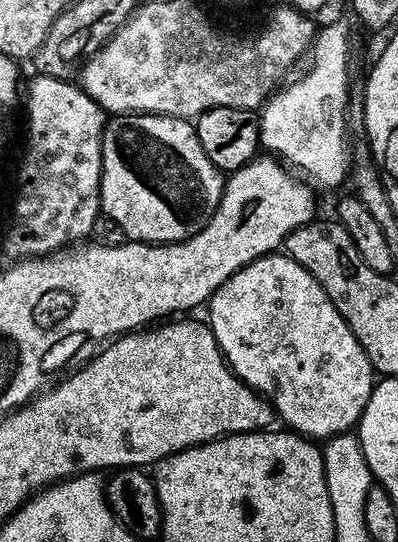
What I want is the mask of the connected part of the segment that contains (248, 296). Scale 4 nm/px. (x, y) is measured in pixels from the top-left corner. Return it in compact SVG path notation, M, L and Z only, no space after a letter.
M285 253L261 255L256 261L244 265L236 273L232 273L232 277L228 277L228 281L224 281L224 285L220 285L220 289L216 289L210 296L209 307L208 326L220 345L222 356L226 358L227 365L233 369L235 375L239 375L250 388L257 391L263 399L267 399L274 406L275 416L281 422L283 419L286 422L283 424L289 430L311 441L325 441L334 435L340 435L357 428L358 419L368 405L368 397L374 392L376 372L374 366L368 361L368 353L364 353L360 341L356 341L356 337L352 333L352 329L348 329L344 317L340 317L340 313L336 313L336 305L332 305L328 293L324 293L324 289L320 289L320 281L316 281L316 277L312 277L312 273L308 273L308 269L304 269L304 265L300 265L291 255Z

